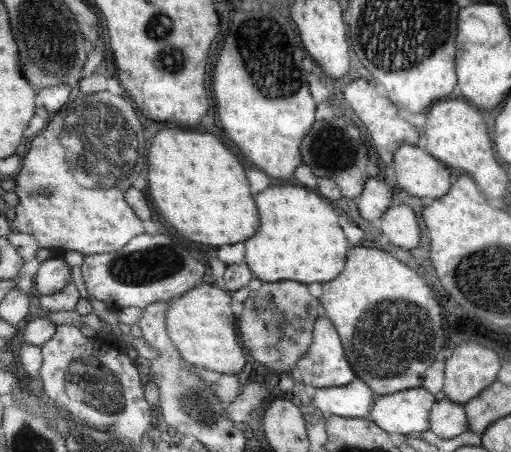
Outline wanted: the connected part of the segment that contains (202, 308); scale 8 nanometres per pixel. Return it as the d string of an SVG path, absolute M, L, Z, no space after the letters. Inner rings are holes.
M203 283L195 289L189 290L182 296L171 300L168 311L168 333L176 348L180 351L181 357L195 365L220 374L238 374L245 365L245 351L243 345L237 341L235 331L235 315L231 311L231 297L213 283Z

